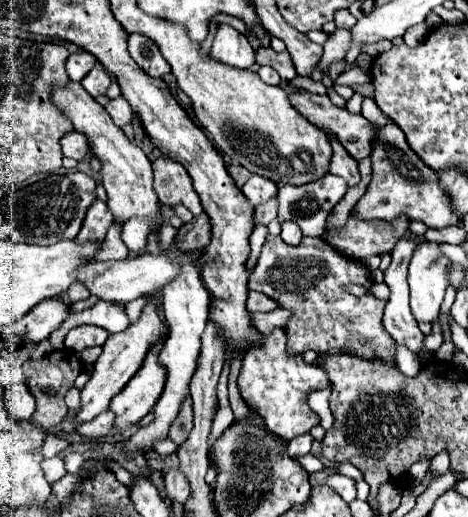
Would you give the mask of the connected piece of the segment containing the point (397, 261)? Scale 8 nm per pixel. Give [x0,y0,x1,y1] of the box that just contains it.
[382,238,430,362]

